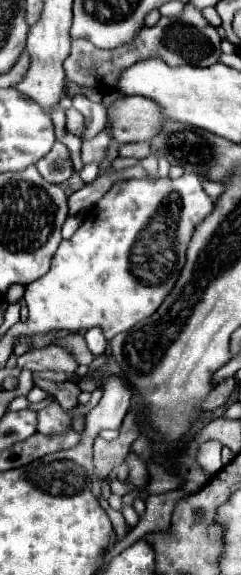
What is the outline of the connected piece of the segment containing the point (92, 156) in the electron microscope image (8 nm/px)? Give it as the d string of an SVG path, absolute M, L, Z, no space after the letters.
M102 130L102 134L96 134L94 140L90 142L82 142L82 162L102 162L106 156L106 148L110 144L110 136L106 136L106 130Z

